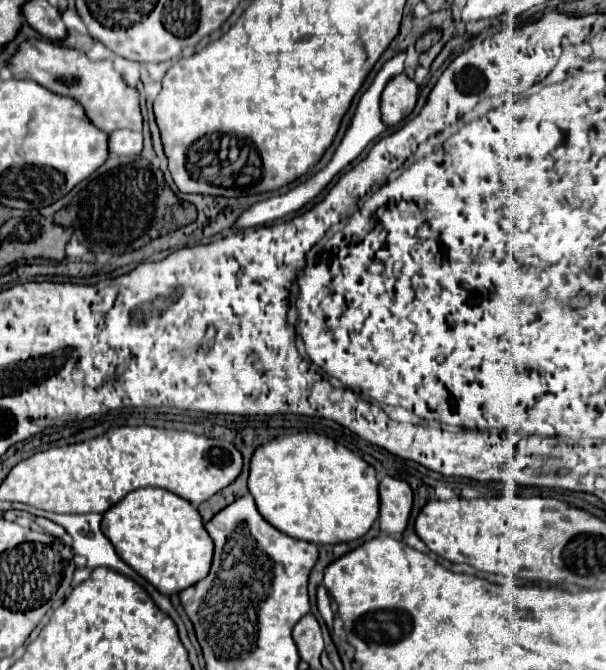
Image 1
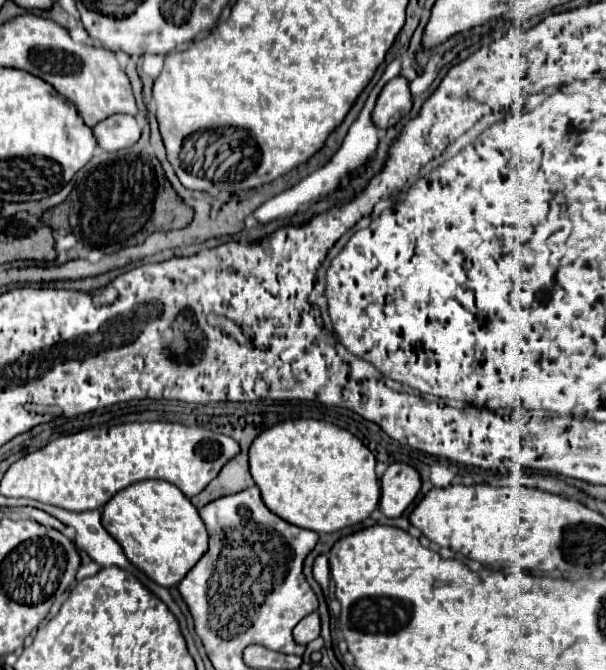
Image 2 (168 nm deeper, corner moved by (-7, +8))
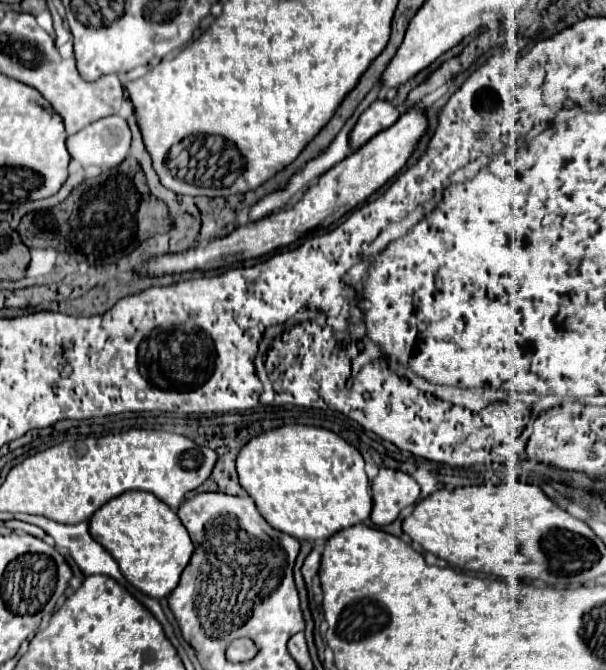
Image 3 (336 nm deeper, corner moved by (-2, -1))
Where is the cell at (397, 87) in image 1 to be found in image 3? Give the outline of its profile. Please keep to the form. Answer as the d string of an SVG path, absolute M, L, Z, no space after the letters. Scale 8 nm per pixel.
M378 98L360 116L360 120L356 122L354 130L350 132L350 144L352 144L352 148L358 150L370 138L374 138L376 134L380 134L382 130L394 126L398 122L398 118L400 118L400 112L396 110L396 106L392 102L388 102L386 98Z

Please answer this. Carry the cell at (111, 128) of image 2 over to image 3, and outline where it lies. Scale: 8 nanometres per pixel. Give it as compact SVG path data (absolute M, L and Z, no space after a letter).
M106 116L78 134L68 136L66 146L72 160L78 160L82 166L114 168L126 158L130 140L128 122L120 116Z

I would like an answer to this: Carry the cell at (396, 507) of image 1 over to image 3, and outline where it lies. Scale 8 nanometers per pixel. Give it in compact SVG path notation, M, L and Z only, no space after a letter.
M380 468L380 474L372 480L372 516L370 520L376 526L392 524L400 510L408 504L414 504L420 496L418 482L400 472L390 468Z

